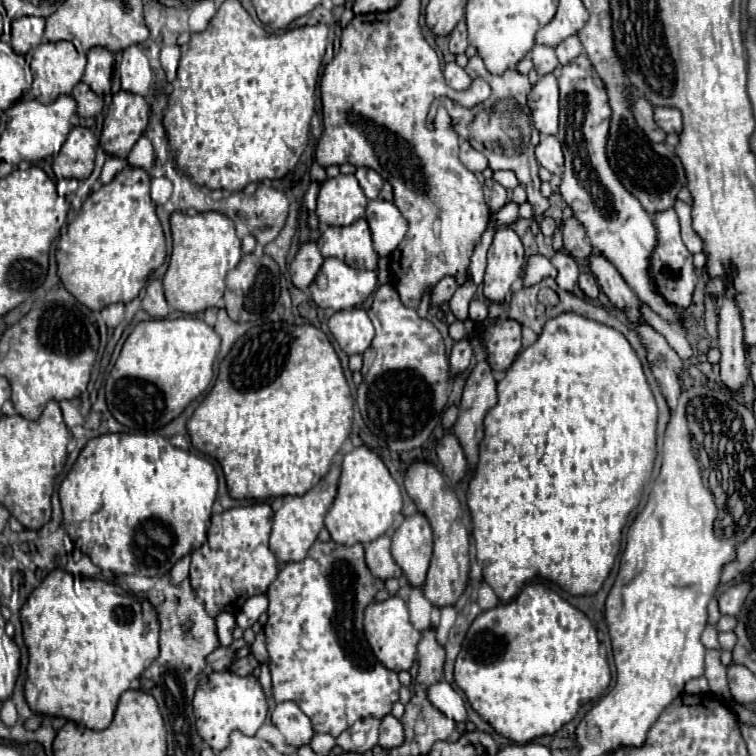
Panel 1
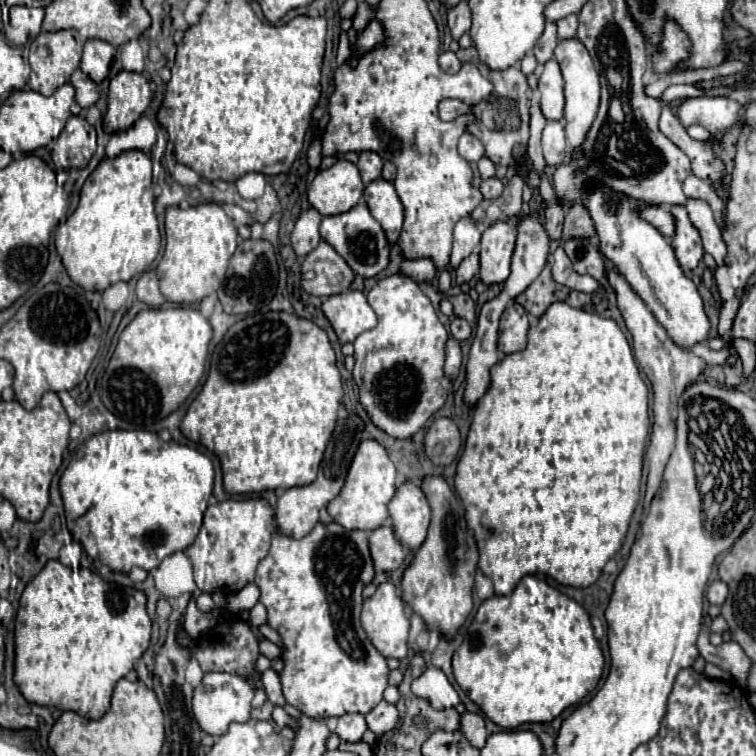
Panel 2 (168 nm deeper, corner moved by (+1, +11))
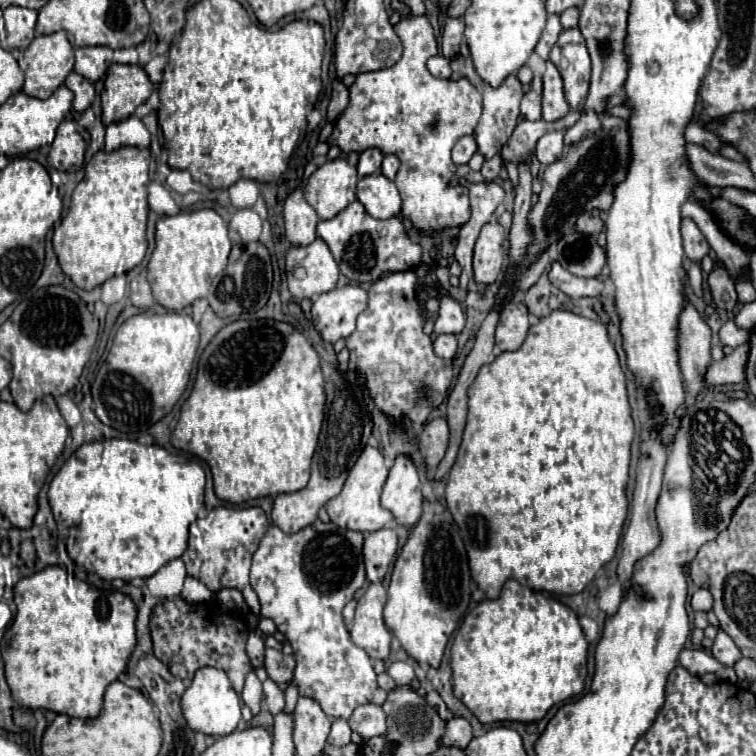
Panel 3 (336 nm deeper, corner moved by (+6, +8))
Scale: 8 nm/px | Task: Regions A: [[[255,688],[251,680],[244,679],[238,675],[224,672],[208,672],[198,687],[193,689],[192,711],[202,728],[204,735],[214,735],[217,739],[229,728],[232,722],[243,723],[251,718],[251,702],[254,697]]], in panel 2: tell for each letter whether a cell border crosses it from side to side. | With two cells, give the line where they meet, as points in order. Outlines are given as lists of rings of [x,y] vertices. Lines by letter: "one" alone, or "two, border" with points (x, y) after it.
A: one

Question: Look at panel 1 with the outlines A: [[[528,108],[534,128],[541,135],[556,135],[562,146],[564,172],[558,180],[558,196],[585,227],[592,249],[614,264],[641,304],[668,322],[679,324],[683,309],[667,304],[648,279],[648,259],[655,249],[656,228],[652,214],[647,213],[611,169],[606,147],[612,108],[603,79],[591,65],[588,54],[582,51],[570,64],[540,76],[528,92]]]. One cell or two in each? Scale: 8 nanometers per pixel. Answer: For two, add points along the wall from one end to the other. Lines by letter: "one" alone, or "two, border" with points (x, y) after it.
A: two, border (552, 72), (559, 90), (556, 134)

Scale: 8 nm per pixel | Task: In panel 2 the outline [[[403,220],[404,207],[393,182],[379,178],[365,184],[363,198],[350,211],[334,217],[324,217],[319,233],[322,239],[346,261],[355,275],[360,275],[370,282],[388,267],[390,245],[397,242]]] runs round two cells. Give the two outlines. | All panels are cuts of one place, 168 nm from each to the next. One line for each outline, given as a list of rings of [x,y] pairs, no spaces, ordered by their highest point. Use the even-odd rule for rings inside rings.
[[[379,178],[365,184],[362,199],[367,203],[372,217],[384,229],[391,244],[395,244],[403,226],[404,207],[393,182]]]
[[[359,200],[359,203],[346,213],[340,213],[340,215],[334,215],[334,217],[324,217],[319,228],[322,239],[346,261],[355,275],[360,275],[370,282],[388,267],[391,242],[380,223],[372,217],[365,200]]]

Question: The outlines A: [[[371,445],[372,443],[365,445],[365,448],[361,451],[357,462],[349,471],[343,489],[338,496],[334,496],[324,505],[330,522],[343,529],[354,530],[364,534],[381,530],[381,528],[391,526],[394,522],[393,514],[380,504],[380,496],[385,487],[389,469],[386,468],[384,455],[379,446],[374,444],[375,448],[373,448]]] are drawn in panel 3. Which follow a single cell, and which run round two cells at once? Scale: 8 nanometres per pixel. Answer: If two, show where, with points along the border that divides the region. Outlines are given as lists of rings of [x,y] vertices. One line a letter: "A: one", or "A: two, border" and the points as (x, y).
A: one

